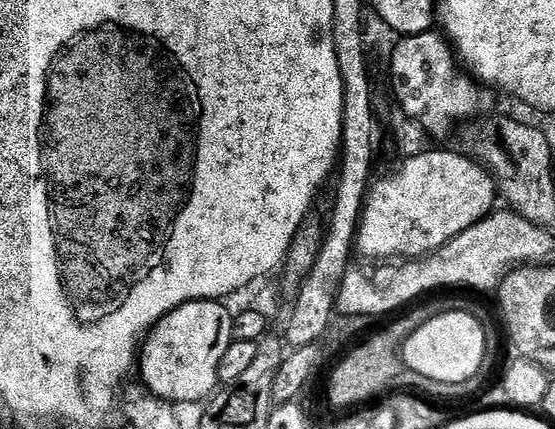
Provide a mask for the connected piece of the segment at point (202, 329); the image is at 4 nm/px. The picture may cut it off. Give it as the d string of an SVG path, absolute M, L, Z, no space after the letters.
M192 300L165 316L147 335L142 346L138 371L147 390L154 398L163 402L202 402L209 399L218 388L220 361L225 351L235 340L233 326L235 315L229 311L223 301Z

